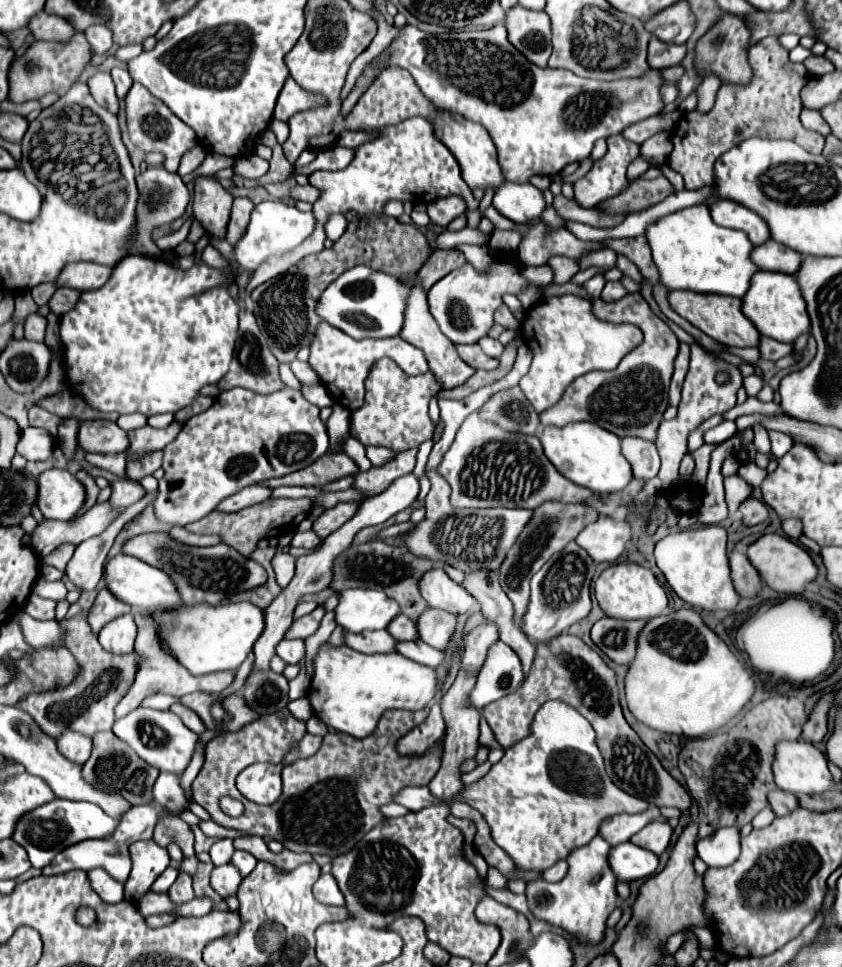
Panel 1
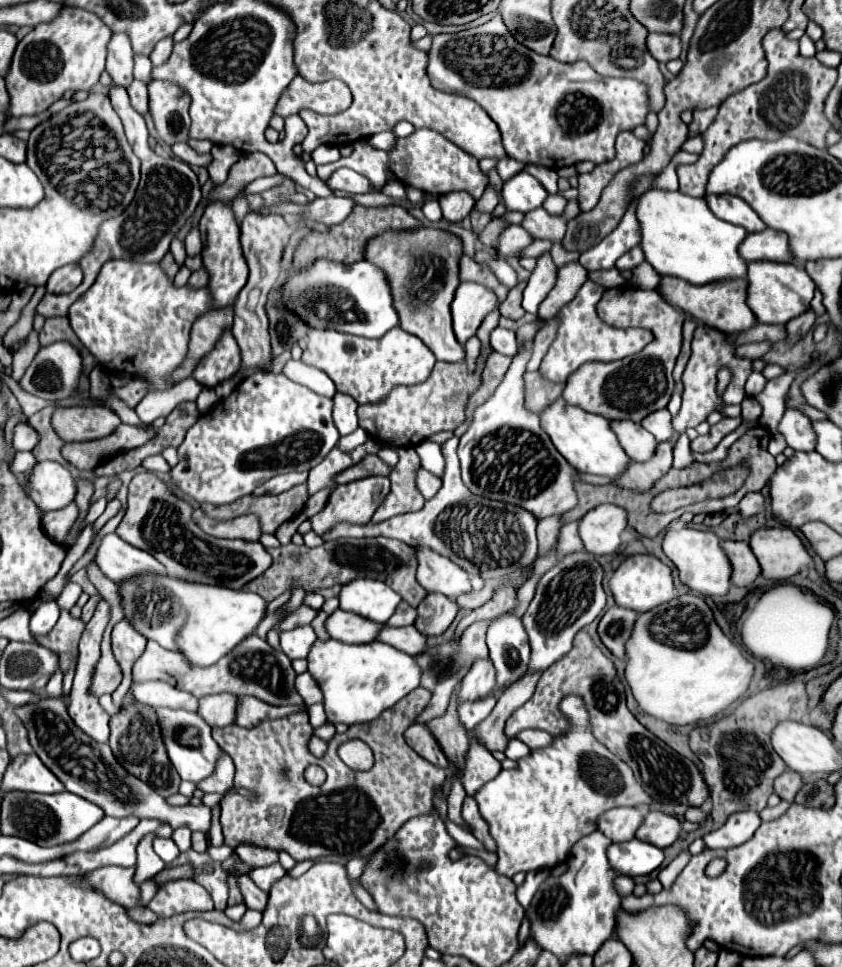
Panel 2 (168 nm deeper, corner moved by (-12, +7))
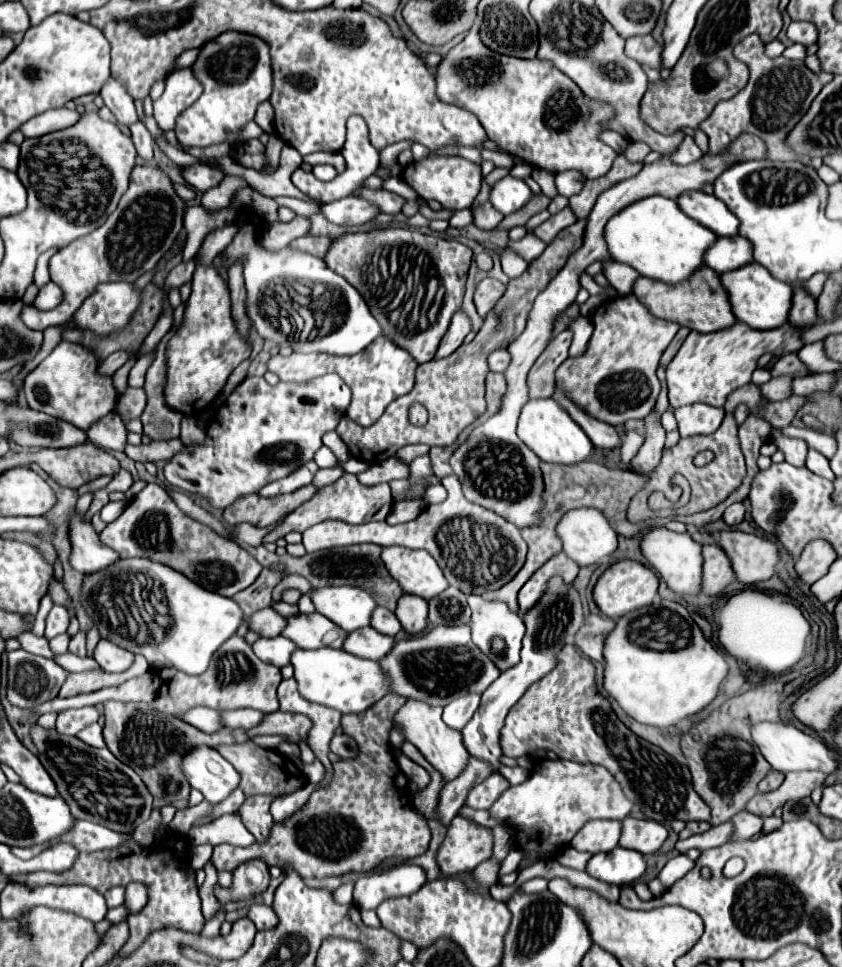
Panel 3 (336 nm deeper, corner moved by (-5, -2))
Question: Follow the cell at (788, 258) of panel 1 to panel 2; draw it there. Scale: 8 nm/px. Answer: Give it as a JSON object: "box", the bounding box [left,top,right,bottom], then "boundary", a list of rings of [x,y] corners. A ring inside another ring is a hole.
{"box":[738,229,792,261],"boundary":[[[774,229],[748,233],[738,247],[744,261],[792,261],[786,235]]]}

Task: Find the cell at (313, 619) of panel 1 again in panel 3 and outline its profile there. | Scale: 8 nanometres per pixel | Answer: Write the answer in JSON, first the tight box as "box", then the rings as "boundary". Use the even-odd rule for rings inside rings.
{"box":[249,608,285,638],"boundary":[[[263,608],[261,612],[255,612],[249,618],[249,626],[251,630],[255,630],[257,634],[265,636],[265,638],[275,638],[281,634],[281,628],[285,628],[285,616],[281,616],[279,612],[275,612],[273,608]]]}

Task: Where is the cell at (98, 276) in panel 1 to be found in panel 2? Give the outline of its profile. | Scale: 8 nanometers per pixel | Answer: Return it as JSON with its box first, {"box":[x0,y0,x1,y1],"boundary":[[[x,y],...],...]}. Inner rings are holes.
{"box":[46,263,82,295],"boundary":[[[72,263],[72,265],[64,265],[52,273],[46,283],[46,289],[48,289],[48,293],[62,295],[62,293],[74,291],[80,283],[82,283],[82,271],[78,265]]]}

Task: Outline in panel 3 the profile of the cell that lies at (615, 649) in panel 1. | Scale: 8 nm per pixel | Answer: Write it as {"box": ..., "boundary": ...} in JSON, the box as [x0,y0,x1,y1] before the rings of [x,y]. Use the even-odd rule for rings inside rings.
{"box":[575,614,615,662],"boundary":[[[591,614],[591,616],[587,616],[585,624],[581,626],[581,632],[577,632],[575,644],[591,660],[603,662],[605,660],[603,658],[603,646],[605,646],[605,640],[607,640],[609,632],[613,632],[613,628],[615,628],[613,620],[601,618],[597,614]]]}

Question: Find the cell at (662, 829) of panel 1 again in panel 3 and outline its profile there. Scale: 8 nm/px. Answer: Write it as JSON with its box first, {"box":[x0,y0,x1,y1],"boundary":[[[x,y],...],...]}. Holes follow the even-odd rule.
{"box":[619,818,669,854],"boundary":[[[625,818],[619,846],[637,850],[641,854],[653,854],[663,846],[667,836],[669,836],[667,828],[655,820]]]}

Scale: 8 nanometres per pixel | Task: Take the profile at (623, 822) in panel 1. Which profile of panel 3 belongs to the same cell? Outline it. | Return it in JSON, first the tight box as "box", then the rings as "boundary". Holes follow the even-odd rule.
{"box":[571,820,621,854],"boundary":[[[589,820],[577,836],[571,840],[571,846],[591,854],[611,852],[619,846],[621,822],[619,820]]]}

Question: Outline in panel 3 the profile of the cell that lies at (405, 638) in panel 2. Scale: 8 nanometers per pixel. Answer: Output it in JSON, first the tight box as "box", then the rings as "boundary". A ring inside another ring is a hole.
{"box":[343,628,395,660],"boundary":[[[359,628],[357,632],[351,632],[343,644],[343,650],[369,660],[381,660],[385,652],[391,652],[395,646],[395,638],[385,636],[377,632],[375,628]]]}

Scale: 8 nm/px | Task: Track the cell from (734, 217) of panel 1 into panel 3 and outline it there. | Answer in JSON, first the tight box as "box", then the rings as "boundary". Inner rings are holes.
{"box":[677,190,739,236],"boundary":[[[689,190],[683,192],[677,200],[679,208],[705,228],[713,230],[717,236],[737,236],[739,234],[739,218],[729,212],[729,208],[717,200],[713,194]]]}

